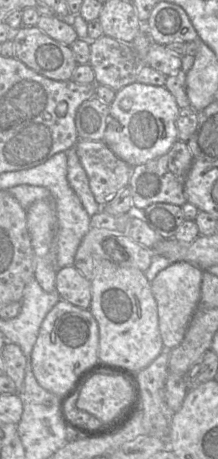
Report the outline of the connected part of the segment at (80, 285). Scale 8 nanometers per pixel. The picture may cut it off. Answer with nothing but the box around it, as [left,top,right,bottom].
[56,266,92,309]

